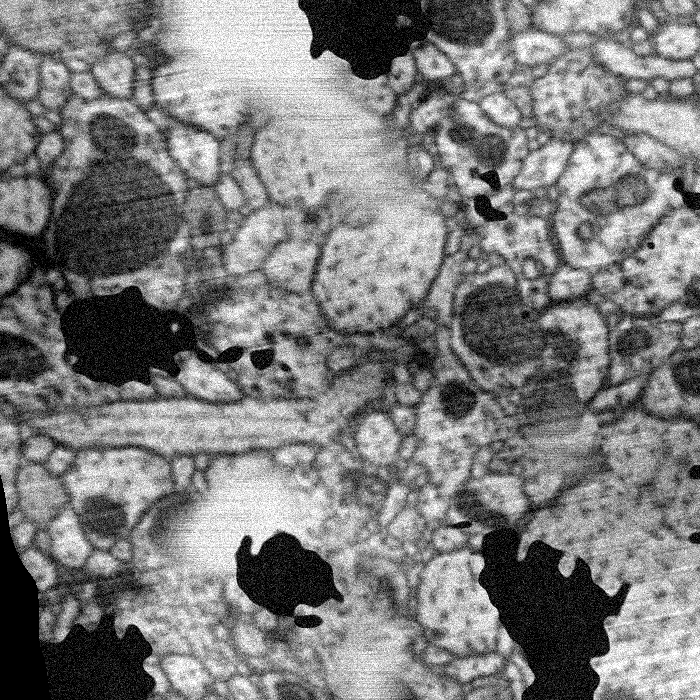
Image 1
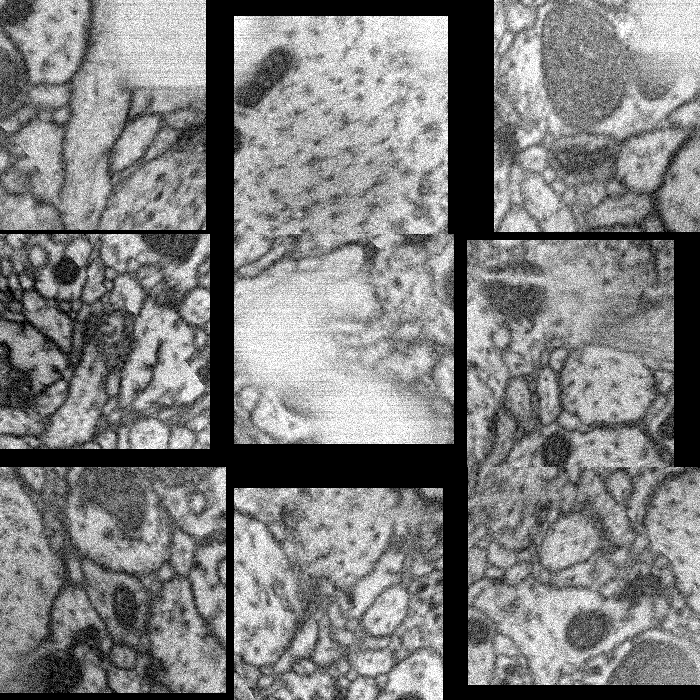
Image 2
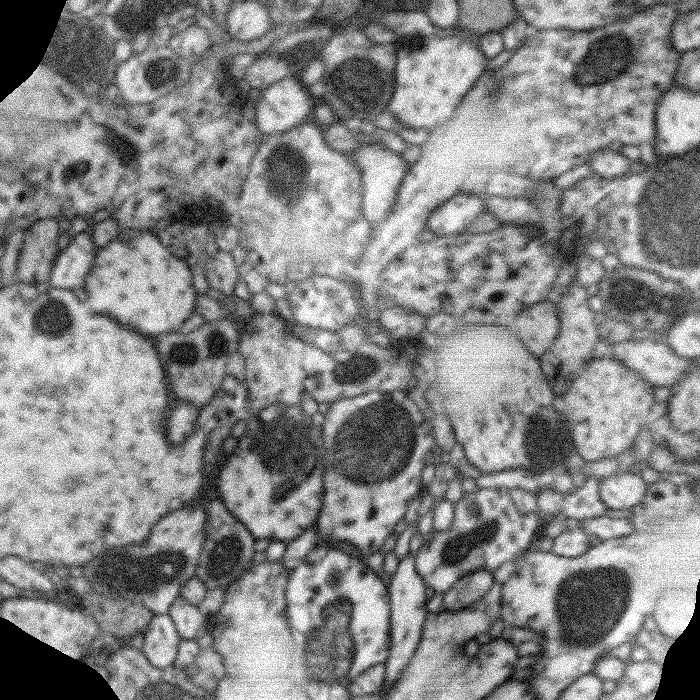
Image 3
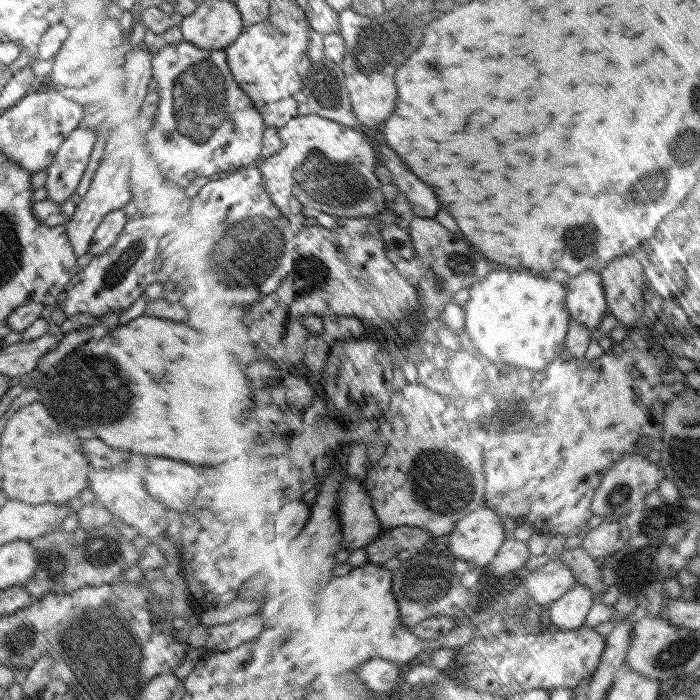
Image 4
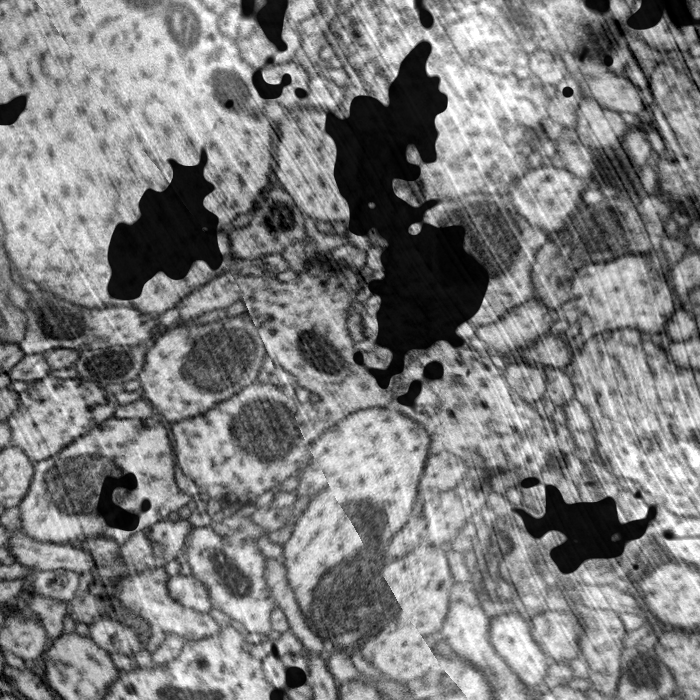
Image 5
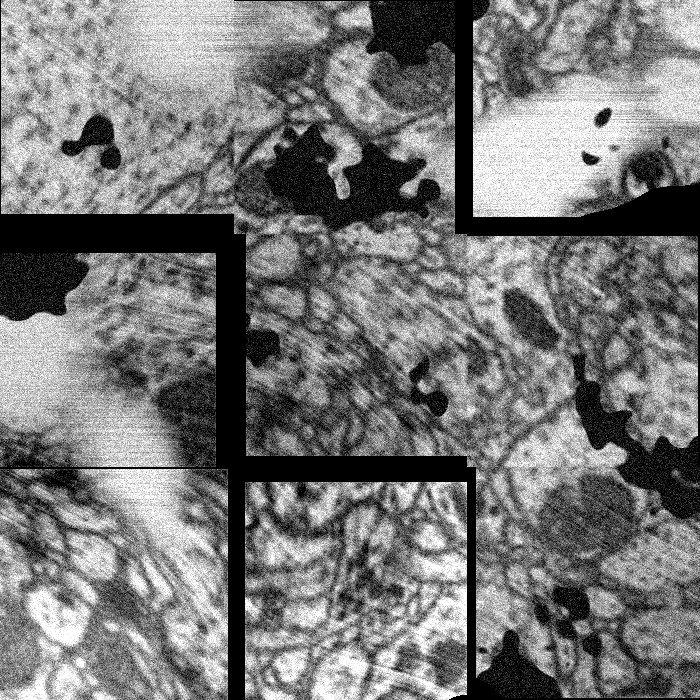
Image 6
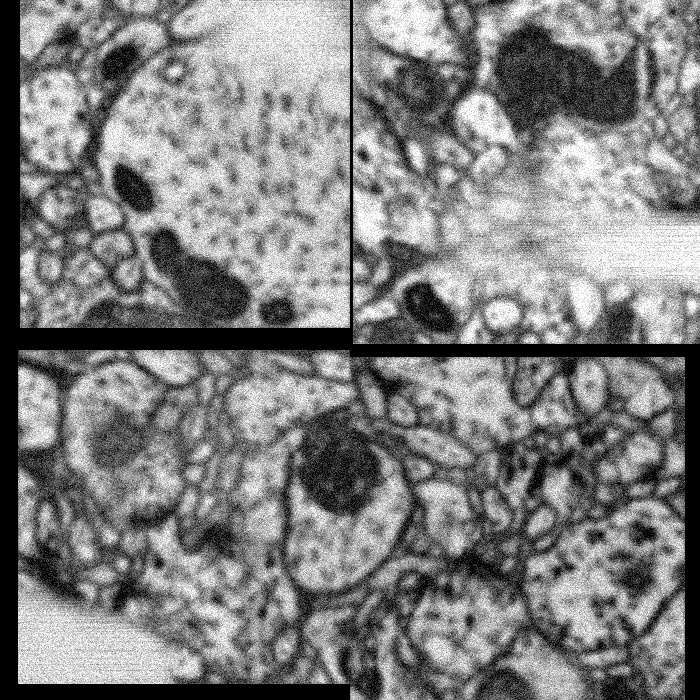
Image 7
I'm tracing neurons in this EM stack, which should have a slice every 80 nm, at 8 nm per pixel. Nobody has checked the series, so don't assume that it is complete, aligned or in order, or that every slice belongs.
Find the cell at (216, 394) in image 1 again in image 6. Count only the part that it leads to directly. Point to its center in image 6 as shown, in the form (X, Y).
(291, 301)

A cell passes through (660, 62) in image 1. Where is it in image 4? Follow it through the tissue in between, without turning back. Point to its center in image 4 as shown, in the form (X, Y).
(67, 166)

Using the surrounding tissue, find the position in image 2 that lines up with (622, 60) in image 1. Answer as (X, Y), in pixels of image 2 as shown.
(135, 388)

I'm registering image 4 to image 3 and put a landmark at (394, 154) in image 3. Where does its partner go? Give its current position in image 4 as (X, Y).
(363, 547)

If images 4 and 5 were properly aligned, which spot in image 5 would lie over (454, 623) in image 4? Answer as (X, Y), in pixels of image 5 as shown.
(651, 200)

